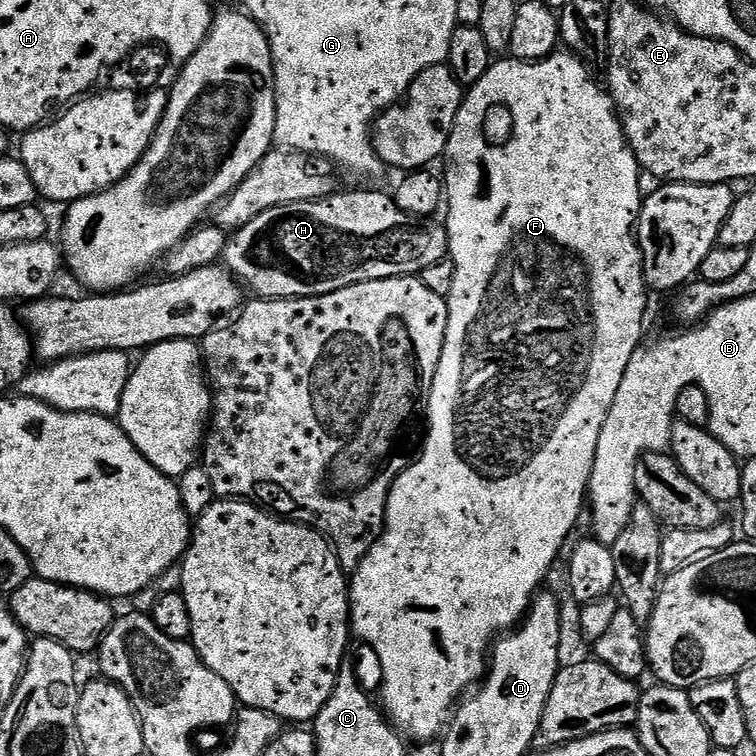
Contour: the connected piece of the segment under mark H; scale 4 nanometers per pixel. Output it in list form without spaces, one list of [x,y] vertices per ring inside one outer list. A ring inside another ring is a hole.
[[[337,190],[330,196],[274,206],[258,214],[227,237],[222,260],[237,281],[244,286],[249,284],[257,297],[291,298],[324,296],[336,288],[357,284],[359,280],[382,280],[389,269],[394,270],[397,276],[407,276],[416,270],[412,268],[429,268],[448,255],[448,229],[441,221],[439,224],[436,218],[421,218],[402,211],[389,193],[387,196],[384,192]],[[264,272],[268,276],[280,273],[276,281],[264,280]]]

